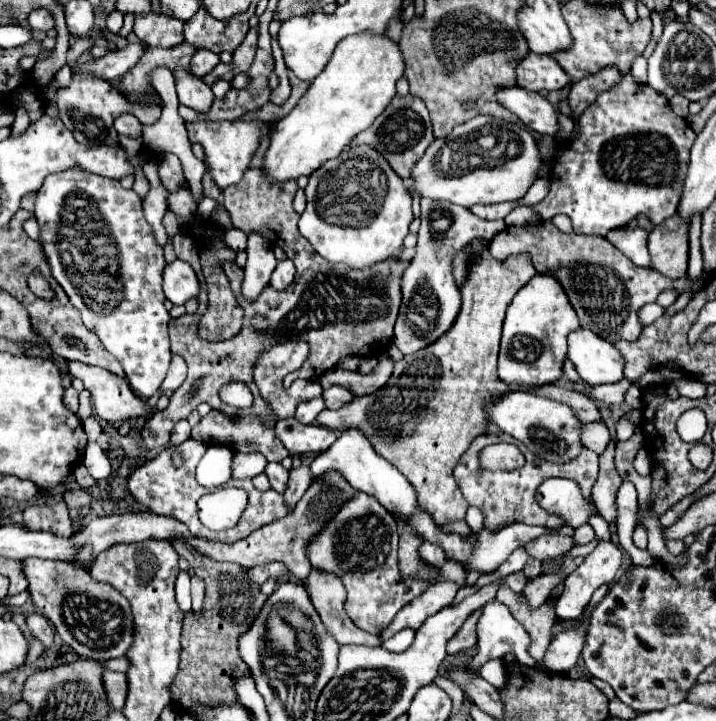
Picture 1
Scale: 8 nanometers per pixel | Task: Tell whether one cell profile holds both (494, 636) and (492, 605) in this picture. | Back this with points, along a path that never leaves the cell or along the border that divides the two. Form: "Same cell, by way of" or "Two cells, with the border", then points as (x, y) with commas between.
Same cell, by way of (496, 621)

